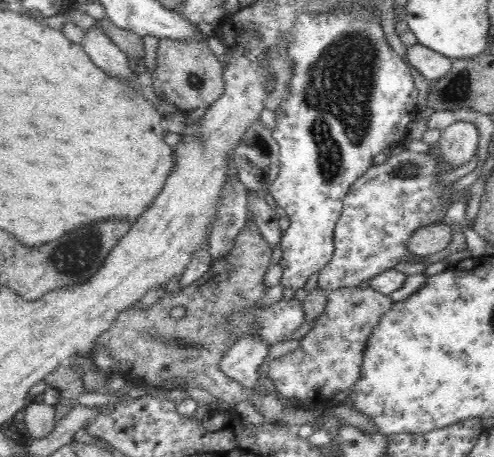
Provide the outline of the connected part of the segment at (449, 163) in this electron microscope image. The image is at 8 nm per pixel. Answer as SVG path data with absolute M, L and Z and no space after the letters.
M454 122L441 132L440 138L431 148L440 163L444 163L444 172L460 168L477 156L478 128L470 122Z

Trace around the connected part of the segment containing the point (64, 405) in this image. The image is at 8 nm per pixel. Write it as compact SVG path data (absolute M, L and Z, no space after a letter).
M65 364L56 368L52 374L45 378L50 387L59 391L59 400L55 406L54 427L76 405L79 398L87 393L85 390L84 369Z

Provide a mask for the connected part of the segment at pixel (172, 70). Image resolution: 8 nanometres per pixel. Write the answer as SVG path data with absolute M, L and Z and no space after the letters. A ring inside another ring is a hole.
M198 27L194 30L194 40L178 40L177 38L163 38L159 40L156 51L156 67L150 72L151 87L160 100L174 104L181 111L192 111L197 108L207 110L208 106L224 92L224 79L222 79L222 64L212 49L208 47L207 33L200 31L197 38Z

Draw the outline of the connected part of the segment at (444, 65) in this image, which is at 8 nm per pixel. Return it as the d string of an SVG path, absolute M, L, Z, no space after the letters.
M420 43L407 46L405 60L427 80L439 79L452 66L451 58Z

